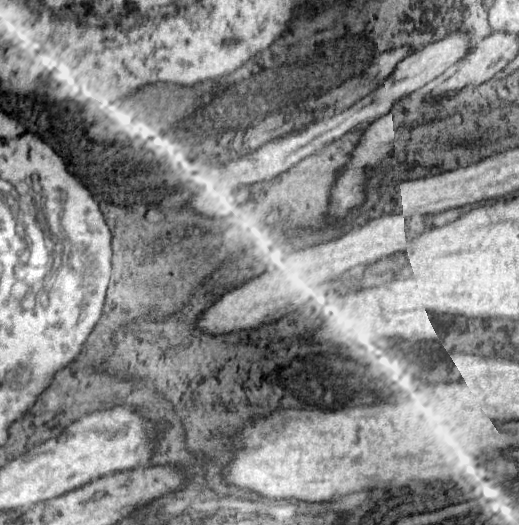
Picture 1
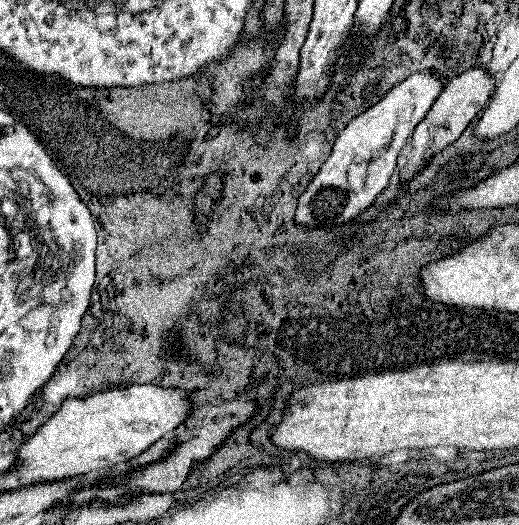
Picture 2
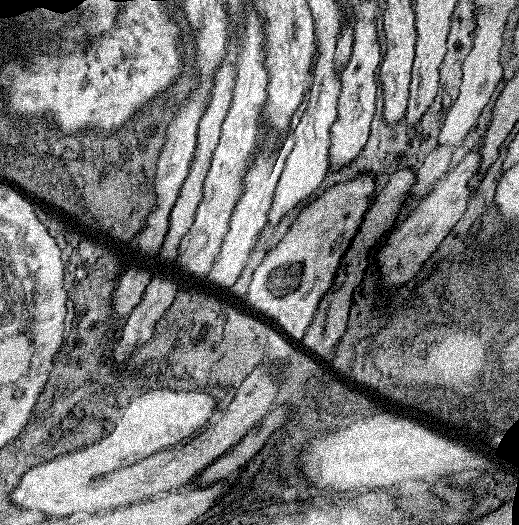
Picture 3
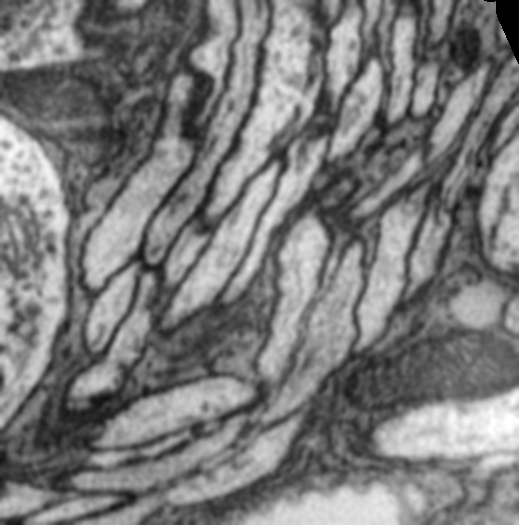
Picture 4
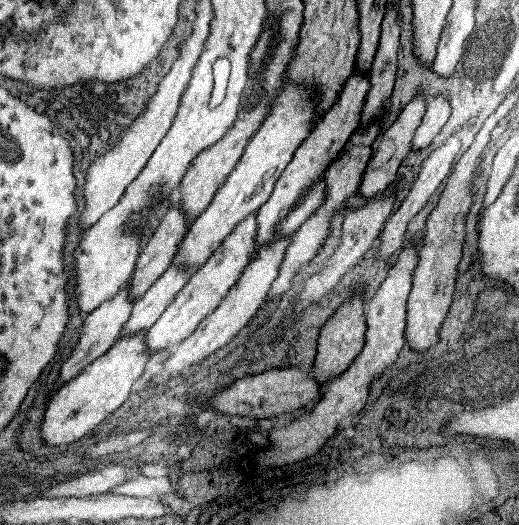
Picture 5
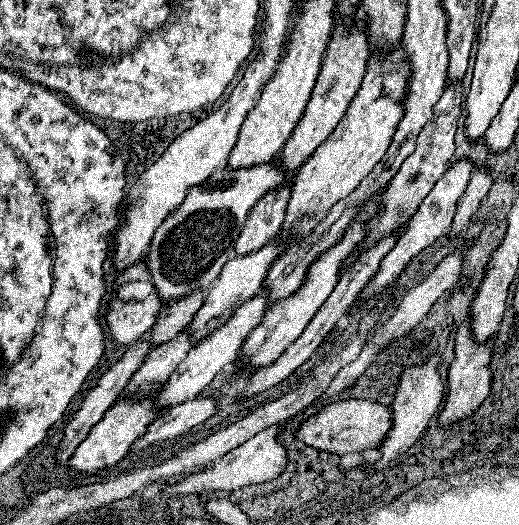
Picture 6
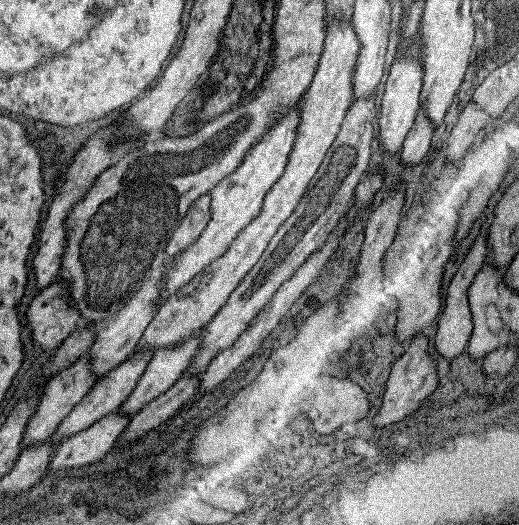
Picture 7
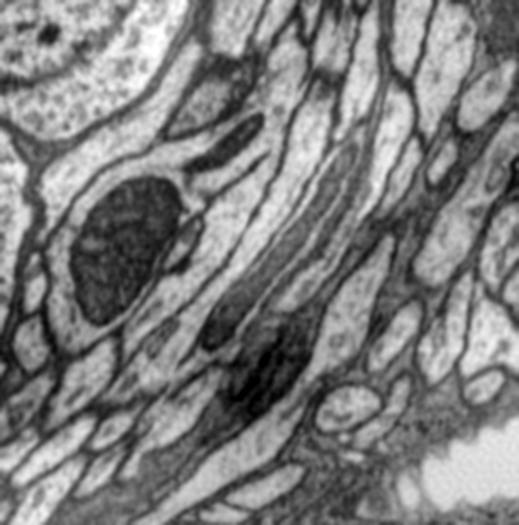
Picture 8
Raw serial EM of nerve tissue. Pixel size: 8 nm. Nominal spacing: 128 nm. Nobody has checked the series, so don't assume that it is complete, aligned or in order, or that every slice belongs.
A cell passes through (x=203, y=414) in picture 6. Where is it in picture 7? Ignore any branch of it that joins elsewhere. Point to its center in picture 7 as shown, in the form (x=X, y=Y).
(x=90, y=448)

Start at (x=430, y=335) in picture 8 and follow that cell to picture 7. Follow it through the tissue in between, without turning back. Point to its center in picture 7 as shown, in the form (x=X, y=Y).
(x=454, y=329)

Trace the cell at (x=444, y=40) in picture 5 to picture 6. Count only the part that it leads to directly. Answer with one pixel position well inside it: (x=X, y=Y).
(x=500, y=136)

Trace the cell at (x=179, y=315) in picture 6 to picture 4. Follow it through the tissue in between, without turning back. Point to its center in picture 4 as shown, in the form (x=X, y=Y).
(x=232, y=110)

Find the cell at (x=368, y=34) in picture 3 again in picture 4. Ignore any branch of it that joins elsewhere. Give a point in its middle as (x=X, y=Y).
(x=359, y=109)

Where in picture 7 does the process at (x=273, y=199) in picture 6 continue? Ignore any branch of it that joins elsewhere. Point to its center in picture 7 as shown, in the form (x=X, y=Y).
(x=198, y=219)

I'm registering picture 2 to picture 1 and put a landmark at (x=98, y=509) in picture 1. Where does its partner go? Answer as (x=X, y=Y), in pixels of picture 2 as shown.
(x=80, y=502)

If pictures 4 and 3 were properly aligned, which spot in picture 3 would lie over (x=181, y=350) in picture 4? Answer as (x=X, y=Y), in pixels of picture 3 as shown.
(x=181, y=363)

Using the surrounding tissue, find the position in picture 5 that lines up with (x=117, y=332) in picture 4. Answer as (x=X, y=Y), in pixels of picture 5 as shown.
(x=133, y=321)

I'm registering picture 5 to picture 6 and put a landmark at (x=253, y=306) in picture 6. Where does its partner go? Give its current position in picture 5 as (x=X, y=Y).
(x=198, y=286)

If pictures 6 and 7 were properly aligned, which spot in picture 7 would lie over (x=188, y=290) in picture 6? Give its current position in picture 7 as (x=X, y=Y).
(x=126, y=280)

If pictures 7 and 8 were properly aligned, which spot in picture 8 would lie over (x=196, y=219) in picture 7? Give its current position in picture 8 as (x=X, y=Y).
(x=196, y=224)

